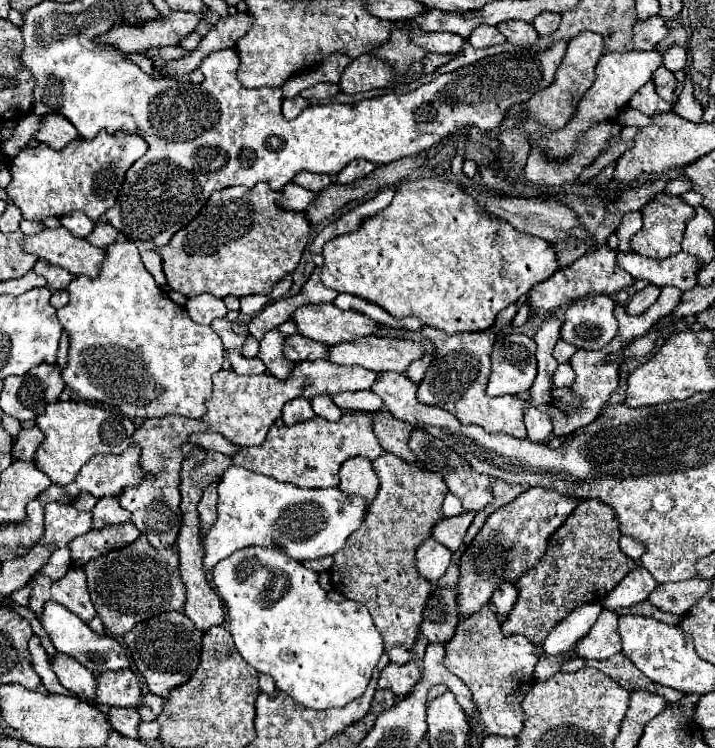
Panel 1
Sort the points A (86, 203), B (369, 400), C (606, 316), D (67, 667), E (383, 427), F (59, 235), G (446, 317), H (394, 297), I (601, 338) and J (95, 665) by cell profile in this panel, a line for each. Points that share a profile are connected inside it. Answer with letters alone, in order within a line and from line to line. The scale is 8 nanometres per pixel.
A
B
C I
D
E
F
G H
J

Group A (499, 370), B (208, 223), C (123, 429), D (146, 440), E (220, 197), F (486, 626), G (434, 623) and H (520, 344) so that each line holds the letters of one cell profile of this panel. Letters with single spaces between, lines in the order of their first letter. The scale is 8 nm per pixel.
A H
B E
C
D
F
G

